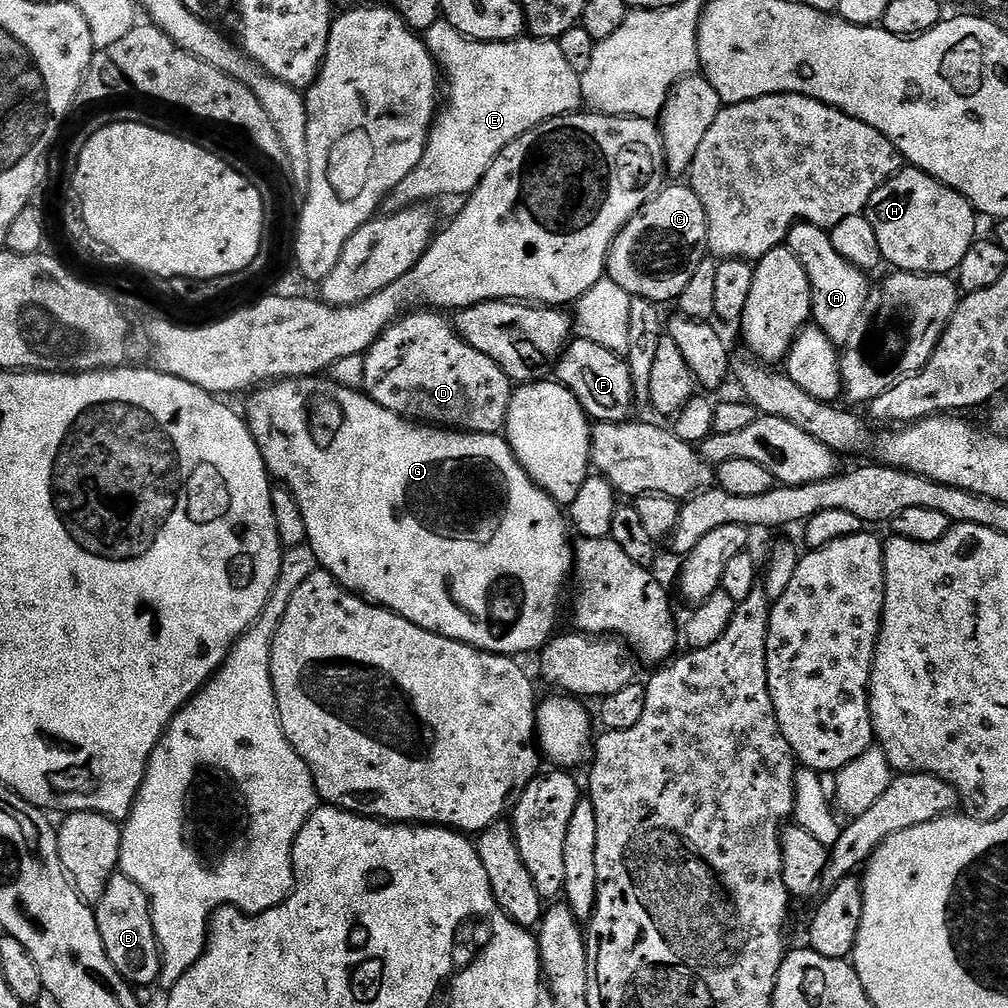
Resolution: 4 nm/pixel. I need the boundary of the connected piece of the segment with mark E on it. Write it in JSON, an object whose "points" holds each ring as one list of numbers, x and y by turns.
{"points":[[439,19,422,36,424,45,438,61,439,67,448,75,448,105,443,105,432,128,428,132,426,150,414,170,398,182,393,192,389,192,383,211,391,214,419,205,419,200,432,200,435,196,460,196,467,198,482,182,490,166,522,134,534,130,542,122,559,116,576,114,581,111,584,95,580,85,581,73,566,62,559,43,554,40,521,38,506,40,503,44,488,44,485,40,470,40,463,36,446,19]]}

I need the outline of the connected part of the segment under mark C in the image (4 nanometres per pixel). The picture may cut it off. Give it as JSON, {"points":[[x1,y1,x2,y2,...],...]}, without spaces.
{"points":[[680,182,671,186,661,188,658,195,649,200,626,226,616,241,612,243,612,249,608,255,608,267,606,269,607,279,618,282,622,290,626,290,629,296,637,300,651,300,653,304,661,306,667,305,667,300,679,301,682,289,686,282,690,282,690,277,694,275,694,270,706,259,706,249,708,246,708,223,706,222,706,210,698,198,698,194,691,186,680,185]]}

